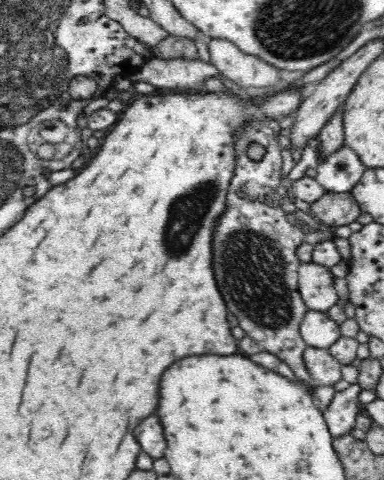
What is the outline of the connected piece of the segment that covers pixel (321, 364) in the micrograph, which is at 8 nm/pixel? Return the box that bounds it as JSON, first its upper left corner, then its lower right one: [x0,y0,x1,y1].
[303,346,342,387]

